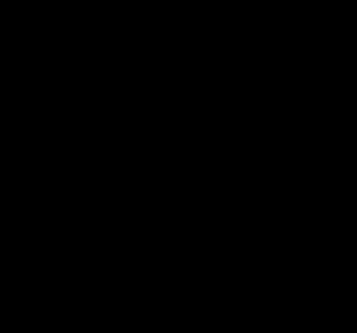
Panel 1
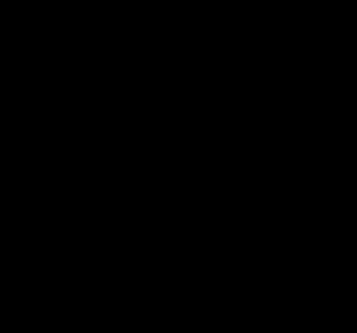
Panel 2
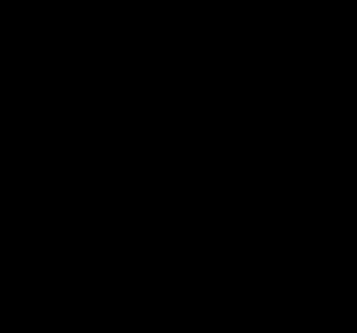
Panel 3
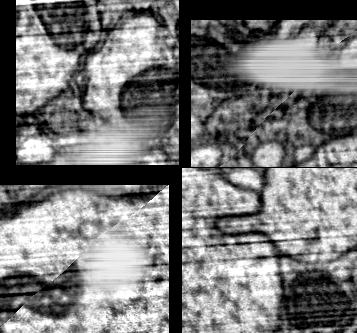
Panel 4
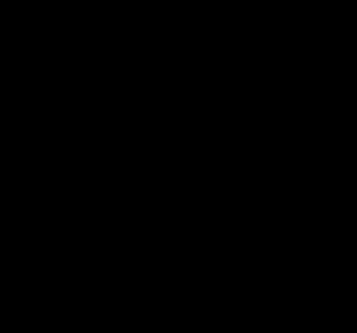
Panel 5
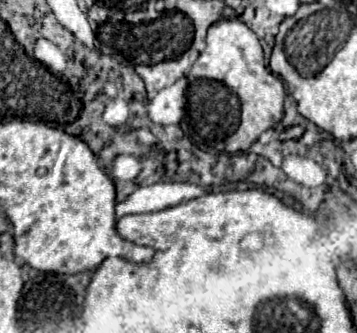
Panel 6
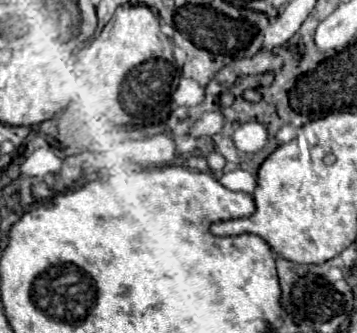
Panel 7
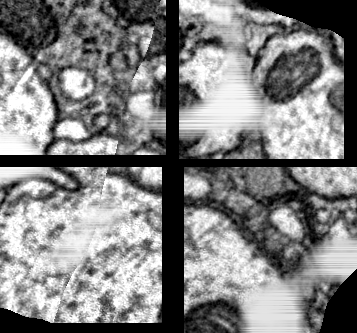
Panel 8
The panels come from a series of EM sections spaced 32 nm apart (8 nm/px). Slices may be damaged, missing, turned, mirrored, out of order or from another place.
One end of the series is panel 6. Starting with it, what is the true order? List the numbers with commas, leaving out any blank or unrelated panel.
6, 4, 7, 8

